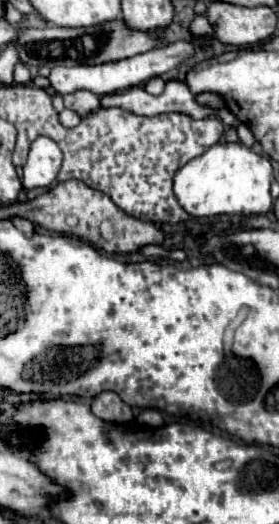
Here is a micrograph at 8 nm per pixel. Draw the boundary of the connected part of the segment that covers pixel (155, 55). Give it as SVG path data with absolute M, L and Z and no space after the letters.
M175 41L175 43L169 43L167 47L159 47L159 49L151 49L147 53L141 53L141 55L135 55L131 59L123 59L123 61L117 61L117 63L105 63L105 65L77 65L77 67L55 67L51 69L49 73L49 81L51 81L51 87L61 93L61 95L67 95L67 93L75 93L79 89L87 89L95 95L111 95L119 89L127 89L127 87L135 87L135 85L143 85L145 81L149 81L151 77L159 77L171 69L175 69L177 65L181 65L185 59L189 59L191 55L195 53L195 47L193 43L189 41Z

